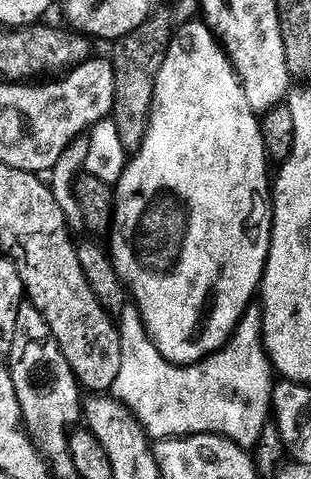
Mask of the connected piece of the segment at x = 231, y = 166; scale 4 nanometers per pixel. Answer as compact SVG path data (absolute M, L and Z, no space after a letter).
M203 21L185 23L173 32L163 65L157 74L153 112L149 115L149 128L141 148L126 162L122 179L116 183L113 200L113 230L108 236L107 254L113 261L126 292L141 311L146 333L163 358L179 368L199 363L220 350L235 333L241 319L251 307L261 286L265 262L269 256L269 242L273 236L273 213L271 210L271 163L265 154L265 142L261 136L261 124L241 88L233 62L224 47L217 41L213 30Z

